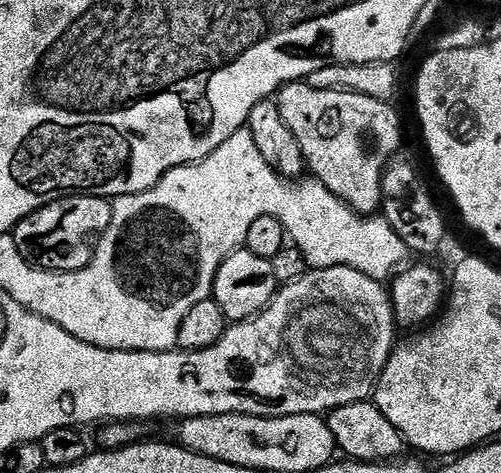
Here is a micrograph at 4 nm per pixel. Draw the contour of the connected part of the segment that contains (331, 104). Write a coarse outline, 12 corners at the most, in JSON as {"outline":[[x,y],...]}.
{"outline":[[286,84],[305,167],[362,214],[401,148],[392,103]]}

